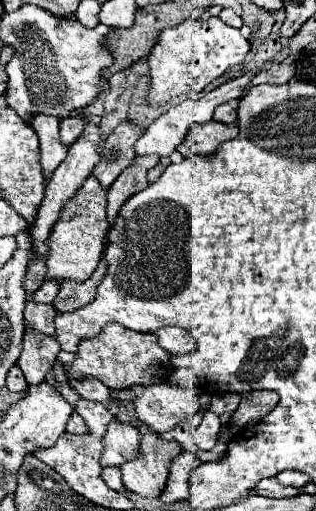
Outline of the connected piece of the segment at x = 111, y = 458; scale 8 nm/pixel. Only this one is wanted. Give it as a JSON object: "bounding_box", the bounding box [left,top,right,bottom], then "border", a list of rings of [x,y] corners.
{"bounding_box":[101,420,141,466],"border":[[[113,420],[107,426],[107,434],[103,436],[103,452],[101,466],[121,466],[139,456],[141,434],[135,426]]]}

